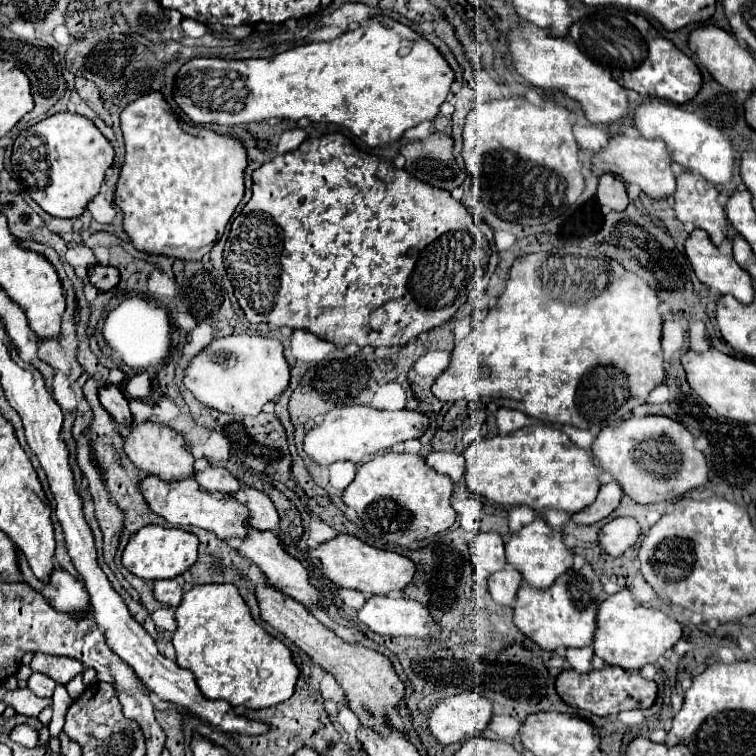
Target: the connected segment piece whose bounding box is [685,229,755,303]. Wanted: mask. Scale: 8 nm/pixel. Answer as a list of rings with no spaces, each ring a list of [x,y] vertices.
[[[693,229],[693,233],[689,233],[687,241],[685,241],[685,253],[687,259],[695,271],[695,275],[699,277],[699,281],[711,289],[717,289],[719,293],[731,293],[733,297],[737,297],[741,303],[751,303],[753,301],[753,281],[749,277],[749,273],[745,269],[741,269],[735,259],[731,255],[723,255],[709,239],[709,235],[703,229]]]

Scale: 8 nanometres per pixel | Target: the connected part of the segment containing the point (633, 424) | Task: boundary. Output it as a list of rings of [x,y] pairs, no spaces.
[[[647,415],[647,417],[629,417],[619,425],[607,425],[597,435],[591,451],[603,471],[607,471],[637,503],[659,503],[671,501],[685,495],[691,489],[697,489],[707,483],[707,461],[701,451],[693,445],[693,435],[677,421],[663,415]]]

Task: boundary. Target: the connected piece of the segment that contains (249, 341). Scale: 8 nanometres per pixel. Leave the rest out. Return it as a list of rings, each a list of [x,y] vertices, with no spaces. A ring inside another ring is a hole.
[[[229,335],[215,339],[213,353],[201,351],[189,361],[183,383],[195,399],[209,409],[237,415],[259,415],[265,403],[273,401],[287,389],[289,365],[283,357],[283,345],[279,339]],[[227,355],[231,357],[225,359]]]

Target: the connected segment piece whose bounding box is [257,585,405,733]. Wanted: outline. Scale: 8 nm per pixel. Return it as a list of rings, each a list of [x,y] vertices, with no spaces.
[[[257,585],[257,601],[261,607],[261,619],[267,621],[271,627],[275,627],[279,633],[283,633],[287,639],[291,639],[319,667],[323,667],[327,673],[331,673],[337,679],[337,683],[345,689],[349,709],[359,717],[359,721],[363,725],[371,725],[371,727],[379,729],[379,733],[383,733],[383,729],[387,729],[385,707],[397,707],[397,703],[405,695],[405,687],[399,681],[391,661],[379,651],[339,639],[329,627],[325,627],[311,613],[307,613],[307,609],[301,603],[275,591],[271,585],[267,585],[267,587]]]

